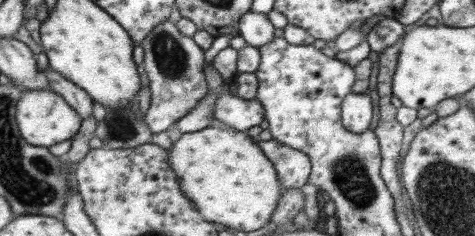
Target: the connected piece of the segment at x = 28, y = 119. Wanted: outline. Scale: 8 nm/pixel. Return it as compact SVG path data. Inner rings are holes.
M25 90L16 102L16 122L24 140L32 146L46 147L73 139L80 130L82 118L70 104L54 90Z

